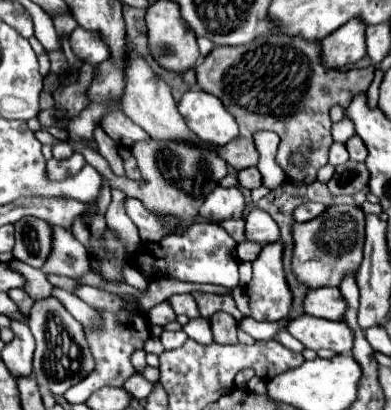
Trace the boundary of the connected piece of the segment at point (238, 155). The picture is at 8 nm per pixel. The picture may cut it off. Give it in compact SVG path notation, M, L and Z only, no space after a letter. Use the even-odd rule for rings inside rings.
M271 33L241 47L215 47L195 65L195 73L199 89L221 99L239 125L239 137L217 149L221 159L237 171L257 165L259 155L251 139L253 133L259 129L275 131L281 137L276 162L287 175L287 185L311 185L317 181L317 171L329 161L329 147L333 143L329 109L333 105L349 107L355 95L363 95L373 81L375 67L331 71L323 67L321 41ZM293 151L301 151L309 159L305 169L295 169L289 163Z

